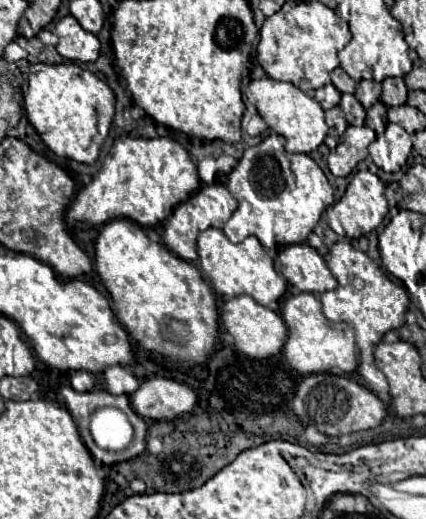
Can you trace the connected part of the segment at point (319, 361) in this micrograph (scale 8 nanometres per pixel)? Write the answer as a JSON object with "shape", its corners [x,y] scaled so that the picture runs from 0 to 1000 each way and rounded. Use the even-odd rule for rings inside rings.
{"shape":[[[704,563],[662,582],[662,613],[676,628],[676,651],[667,663],[667,686],[676,701],[704,721],[768,717],[784,723],[817,723],[840,705],[831,636],[798,620],[779,624],[756,605],[756,586],[732,563]]]}

